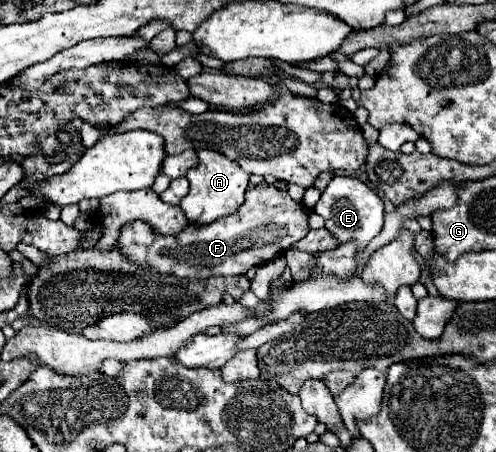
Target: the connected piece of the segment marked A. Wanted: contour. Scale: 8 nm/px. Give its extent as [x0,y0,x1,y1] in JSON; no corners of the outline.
[180,150,250,224]

